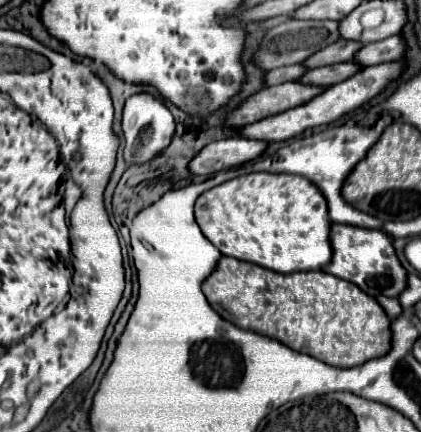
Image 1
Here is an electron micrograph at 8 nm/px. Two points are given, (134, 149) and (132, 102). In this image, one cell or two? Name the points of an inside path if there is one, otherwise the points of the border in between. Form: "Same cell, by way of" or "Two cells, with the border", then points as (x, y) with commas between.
Same cell, by way of (131, 148)

